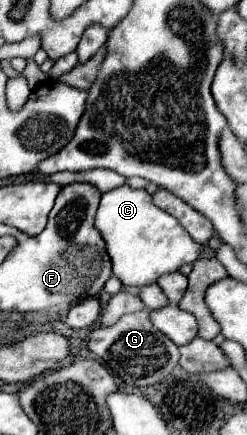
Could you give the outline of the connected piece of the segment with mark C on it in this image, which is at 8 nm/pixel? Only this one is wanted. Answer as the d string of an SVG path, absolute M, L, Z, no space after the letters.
M126 184L102 194L100 208L98 208L98 214L96 214L96 228L98 228L100 236L106 242L106 252L110 256L110 260L112 260L112 272L114 272L116 278L122 280L124 286L146 286L146 284L152 284L162 274L176 272L182 264L192 264L194 260L200 258L200 250L208 248L208 246L200 246L198 242L194 242L190 238L190 234L186 230L182 230L182 226L176 222L176 218L172 218L162 208L154 206L148 192L134 190L134 188L126 186Z

